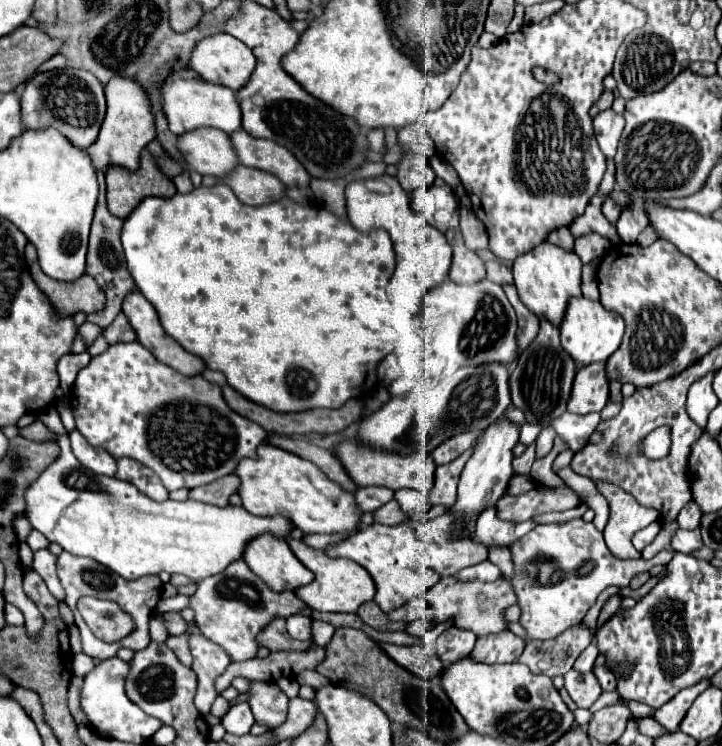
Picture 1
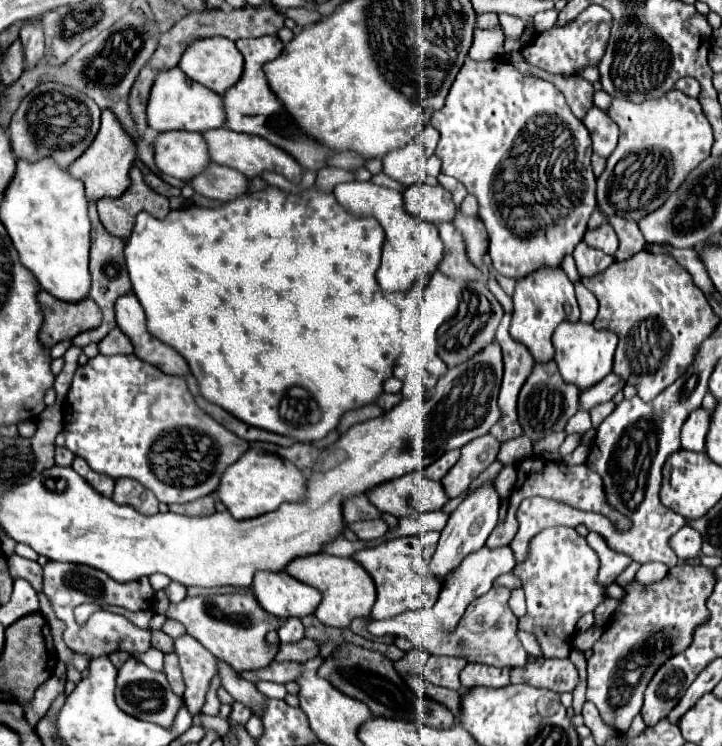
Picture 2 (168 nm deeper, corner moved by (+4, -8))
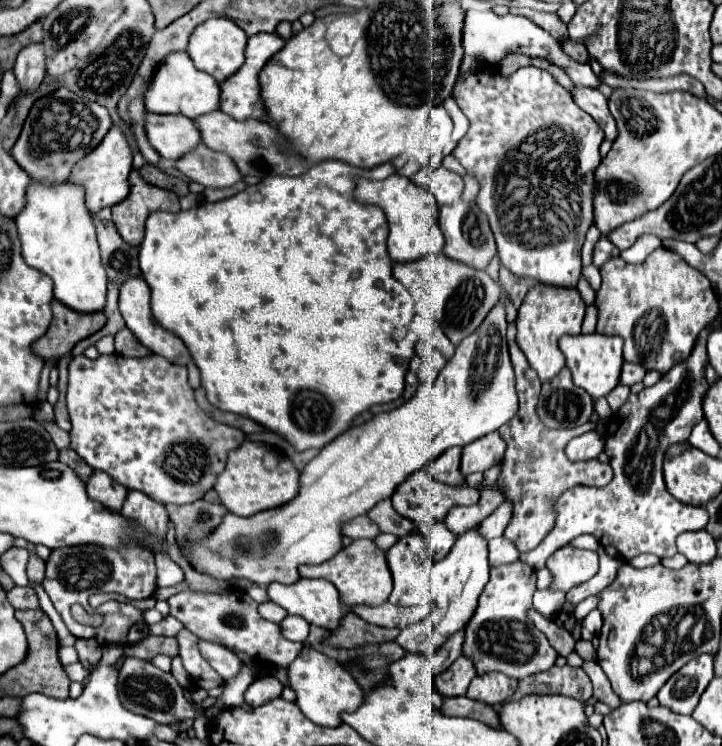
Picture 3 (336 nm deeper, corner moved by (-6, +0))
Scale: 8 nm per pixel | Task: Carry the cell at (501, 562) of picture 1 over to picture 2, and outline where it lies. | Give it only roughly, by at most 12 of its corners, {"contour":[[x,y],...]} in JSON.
{"contour":[[513,590],[509,608],[517,618],[525,614],[525,596]]}

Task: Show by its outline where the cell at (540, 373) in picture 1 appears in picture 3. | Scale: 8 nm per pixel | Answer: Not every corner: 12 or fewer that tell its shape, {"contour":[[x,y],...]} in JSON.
{"contour":[[569,368],[541,386],[537,414],[547,428],[589,422],[593,398]]}

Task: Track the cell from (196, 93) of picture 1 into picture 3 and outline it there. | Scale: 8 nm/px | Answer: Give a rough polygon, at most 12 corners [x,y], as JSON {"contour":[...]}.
{"contour":[[185,52],[157,68],[145,104],[191,120],[219,110],[221,86]]}

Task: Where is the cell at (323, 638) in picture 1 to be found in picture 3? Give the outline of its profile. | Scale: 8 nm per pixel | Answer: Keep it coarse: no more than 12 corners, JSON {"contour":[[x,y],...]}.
{"contour":[[303,648],[287,666],[299,708],[335,728],[363,704],[337,660]]}

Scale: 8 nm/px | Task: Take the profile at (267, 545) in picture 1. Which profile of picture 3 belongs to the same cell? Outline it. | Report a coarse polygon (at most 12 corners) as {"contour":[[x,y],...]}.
{"contour":[[327,580],[271,582],[267,594],[289,614],[335,630],[347,612]]}

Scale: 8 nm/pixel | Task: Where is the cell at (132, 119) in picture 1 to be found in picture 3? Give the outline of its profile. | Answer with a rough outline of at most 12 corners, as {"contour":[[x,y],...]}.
{"contour":[[113,124],[69,180],[95,214],[129,194],[133,150]]}

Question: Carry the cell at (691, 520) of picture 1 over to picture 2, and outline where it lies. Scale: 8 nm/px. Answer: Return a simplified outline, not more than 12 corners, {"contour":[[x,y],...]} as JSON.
{"contour":[[687,526],[669,546],[681,562],[701,554],[701,536]]}

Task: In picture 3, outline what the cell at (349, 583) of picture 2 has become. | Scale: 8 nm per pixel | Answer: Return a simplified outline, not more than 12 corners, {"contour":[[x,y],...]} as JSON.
{"contour":[[373,540],[301,566],[333,582],[347,608],[387,602],[393,580]]}

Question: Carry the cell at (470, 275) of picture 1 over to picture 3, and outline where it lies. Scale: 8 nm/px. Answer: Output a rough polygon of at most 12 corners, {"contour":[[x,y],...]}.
{"contour":[[475,202],[439,210],[443,254],[485,270],[497,254]]}

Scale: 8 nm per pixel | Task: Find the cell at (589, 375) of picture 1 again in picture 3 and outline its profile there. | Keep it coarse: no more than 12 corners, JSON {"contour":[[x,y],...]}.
{"contour":[[625,362],[621,384],[641,382],[645,372],[641,364]]}

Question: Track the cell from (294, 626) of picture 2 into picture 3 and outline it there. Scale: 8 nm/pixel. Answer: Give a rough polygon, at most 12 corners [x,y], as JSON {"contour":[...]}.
{"contour":[[287,616],[279,624],[283,636],[305,642],[309,622]]}

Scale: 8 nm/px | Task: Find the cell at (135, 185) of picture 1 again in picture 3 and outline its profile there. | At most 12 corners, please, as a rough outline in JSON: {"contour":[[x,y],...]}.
{"contour":[[129,174],[129,196],[113,206],[127,244],[139,246],[147,216],[179,212],[175,192]]}

